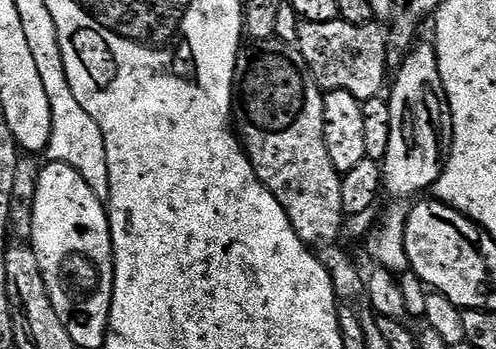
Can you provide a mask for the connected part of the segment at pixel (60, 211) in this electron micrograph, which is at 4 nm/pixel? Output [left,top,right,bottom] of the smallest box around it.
[33,164,121,275]

